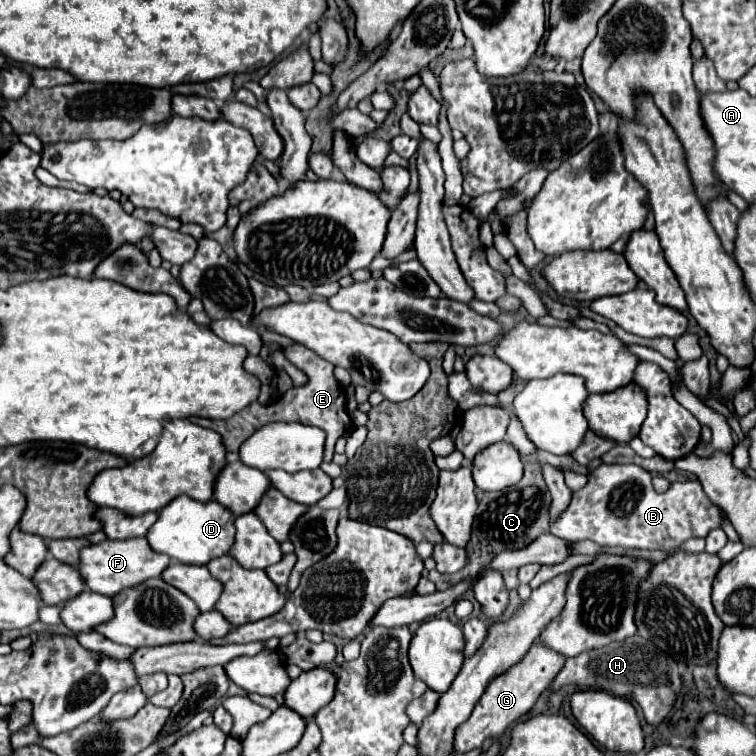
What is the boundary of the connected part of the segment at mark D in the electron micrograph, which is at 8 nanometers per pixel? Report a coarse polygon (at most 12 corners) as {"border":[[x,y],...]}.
{"border":[[180,495],[146,539],[186,565],[208,565],[234,545],[234,515]]}

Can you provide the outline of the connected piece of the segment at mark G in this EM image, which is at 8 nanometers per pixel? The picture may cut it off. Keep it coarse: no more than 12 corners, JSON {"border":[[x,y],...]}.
{"border":[[536,641],[520,663],[490,681],[452,755],[502,735],[562,669]]}

